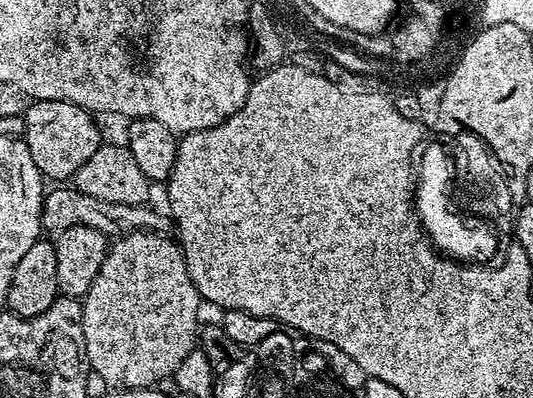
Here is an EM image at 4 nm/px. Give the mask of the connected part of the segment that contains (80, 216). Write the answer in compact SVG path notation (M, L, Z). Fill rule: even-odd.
M55 185L46 192L43 197L43 231L58 233L65 229L73 229L73 225L85 225L89 229L97 229L97 233L106 235L108 240L114 241L123 238L124 235L132 235L138 231L166 232L169 227L169 219L166 214L154 211L151 205L123 205L110 204L109 201L101 201L100 198L78 190L74 185Z

